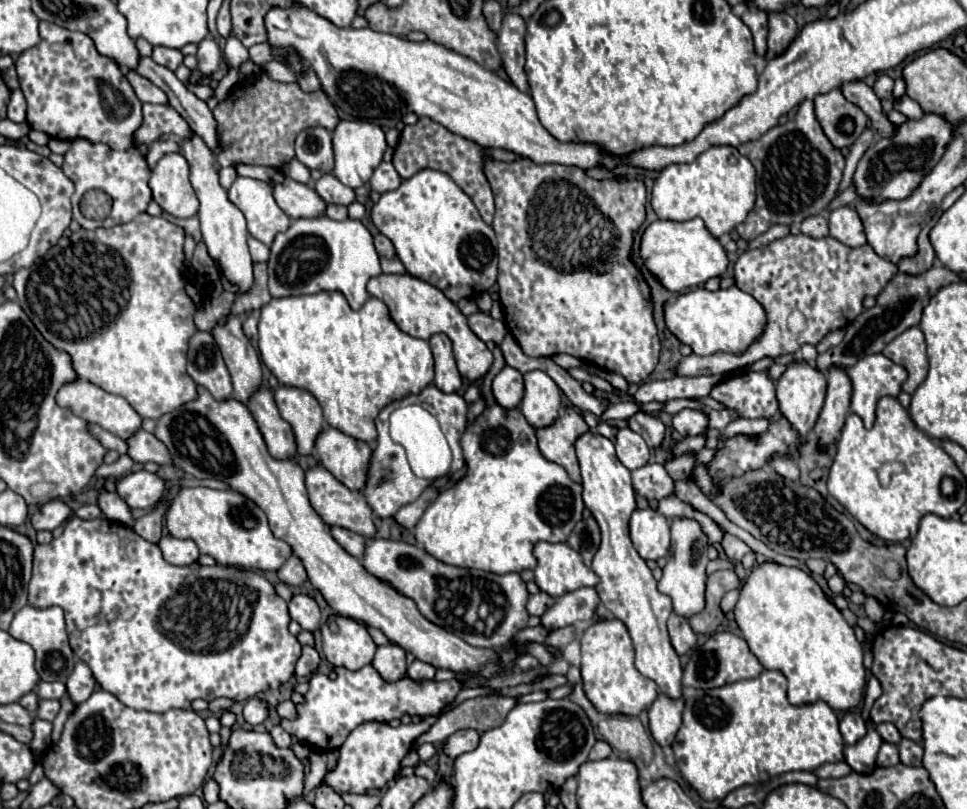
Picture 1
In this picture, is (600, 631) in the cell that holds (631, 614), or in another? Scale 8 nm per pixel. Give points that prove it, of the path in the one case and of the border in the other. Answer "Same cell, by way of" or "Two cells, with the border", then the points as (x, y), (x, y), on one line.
Two cells, with the border (610, 617), (617, 618), (626, 625), (634, 645), (635, 665), (638, 672), (642, 676), (656, 682), (657, 689), (659, 690)

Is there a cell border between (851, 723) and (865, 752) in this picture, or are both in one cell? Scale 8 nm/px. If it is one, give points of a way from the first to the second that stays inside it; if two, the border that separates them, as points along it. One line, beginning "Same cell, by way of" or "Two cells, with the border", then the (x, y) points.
Two cells, with the border (845, 745), (856, 745), (856, 742), (859, 742), (862, 738), (864, 738), (864, 736), (866, 736), (866, 721)

